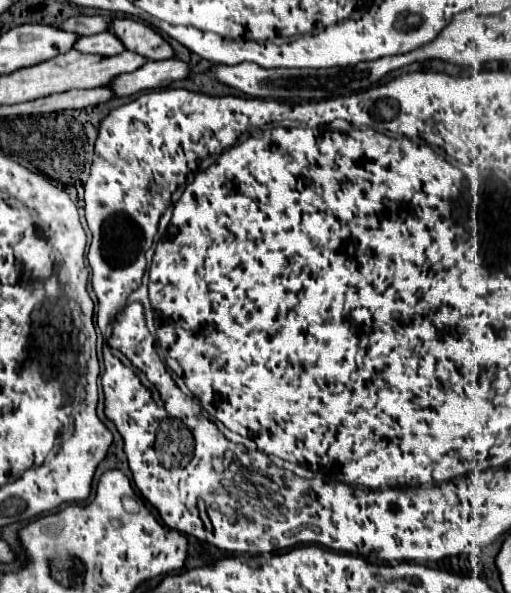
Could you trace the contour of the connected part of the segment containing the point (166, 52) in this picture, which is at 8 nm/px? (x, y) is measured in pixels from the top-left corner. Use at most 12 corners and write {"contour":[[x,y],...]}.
{"contour":[[113,18],[107,32],[147,60],[173,58],[173,48],[151,26]]}

